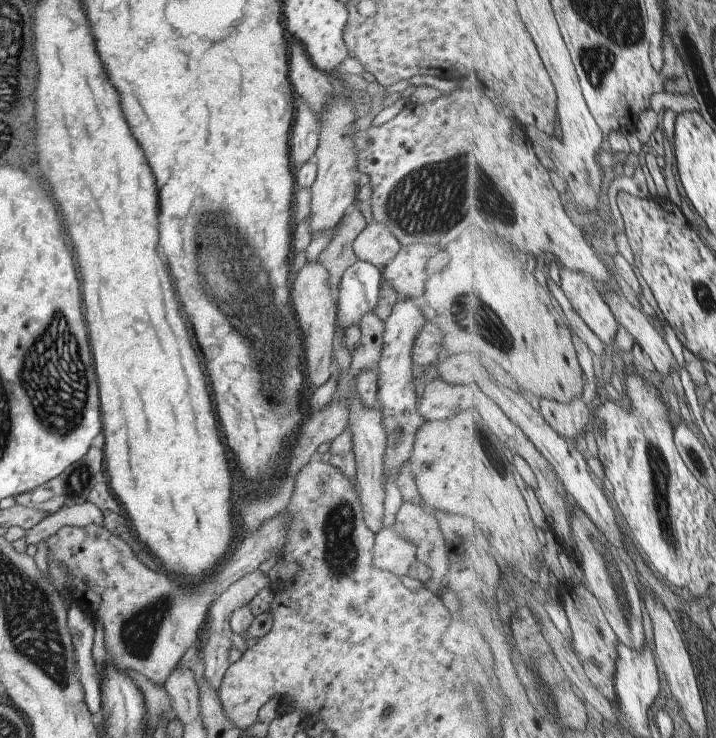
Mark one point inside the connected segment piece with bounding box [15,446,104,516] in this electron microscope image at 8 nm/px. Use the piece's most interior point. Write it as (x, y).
(73, 486)

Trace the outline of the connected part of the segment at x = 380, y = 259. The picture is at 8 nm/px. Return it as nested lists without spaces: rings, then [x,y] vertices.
[[[376,220],[366,225],[353,244],[358,261],[370,263],[381,270],[396,256],[399,248],[398,239],[382,222]]]

